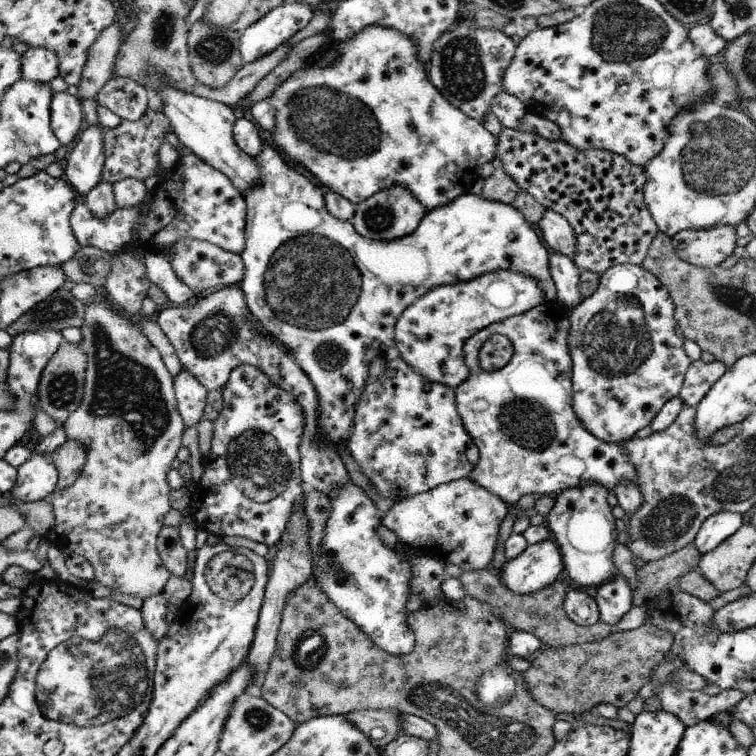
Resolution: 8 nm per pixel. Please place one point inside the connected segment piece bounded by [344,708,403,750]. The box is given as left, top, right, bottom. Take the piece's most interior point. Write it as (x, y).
(380, 726)

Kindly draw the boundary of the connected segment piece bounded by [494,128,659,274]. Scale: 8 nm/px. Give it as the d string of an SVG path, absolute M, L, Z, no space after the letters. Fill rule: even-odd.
M502 128L498 136L495 161L506 170L518 188L529 192L545 209L553 210L566 217L576 234L576 246L572 260L580 271L604 274L606 270L621 264L638 266L648 254L650 245L659 229L646 208L644 184L646 170L634 166L624 156L616 156L605 150L578 150L562 139L546 140L537 134L522 132L520 129Z

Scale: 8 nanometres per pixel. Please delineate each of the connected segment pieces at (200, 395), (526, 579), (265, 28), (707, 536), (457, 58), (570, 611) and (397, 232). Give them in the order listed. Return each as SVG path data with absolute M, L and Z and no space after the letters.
M183 367L173 381L178 412L187 427L195 426L204 418L208 390Z
M553 538L528 545L520 556L504 563L498 575L499 581L510 592L522 596L552 586L565 570L561 552L552 541Z
M286 2L241 31L240 56L244 64L274 52L280 44L288 42L294 34L305 28L313 15L307 4Z
M722 511L704 520L702 528L696 534L693 545L701 555L718 548L726 538L730 538L744 522L742 514Z
M460 25L455 30L446 30L432 46L427 65L428 78L452 106L481 123L491 112L492 100L505 91L502 76L516 48L512 38L505 33L505 30Z
M569 588L564 596L564 608L568 618L583 627L592 626L600 620L598 604L588 590Z
M400 184L376 192L376 194L358 203L355 207L356 212L349 221L356 232L368 239L386 242L412 234L427 213L426 208L414 198L414 194L408 192L406 188L402 188Z

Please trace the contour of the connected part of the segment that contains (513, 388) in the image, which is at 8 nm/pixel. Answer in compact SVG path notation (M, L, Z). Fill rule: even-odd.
M545 299L540 306L524 314L511 316L483 328L468 338L464 344L464 364L468 366L470 374L454 390L456 406L464 428L472 442L476 444L480 455L478 464L467 478L480 488L492 492L509 506L516 506L524 494L531 494L536 498L543 496L555 498L558 492L574 488L582 482L600 484L610 491L616 488L616 482L620 480L638 483L638 472L624 450L625 442L610 444L598 440L584 428L584 424L572 410L572 358L568 348L569 312L556 301ZM494 334L509 338L514 354L504 368L496 372L484 372L478 362L479 350Z

